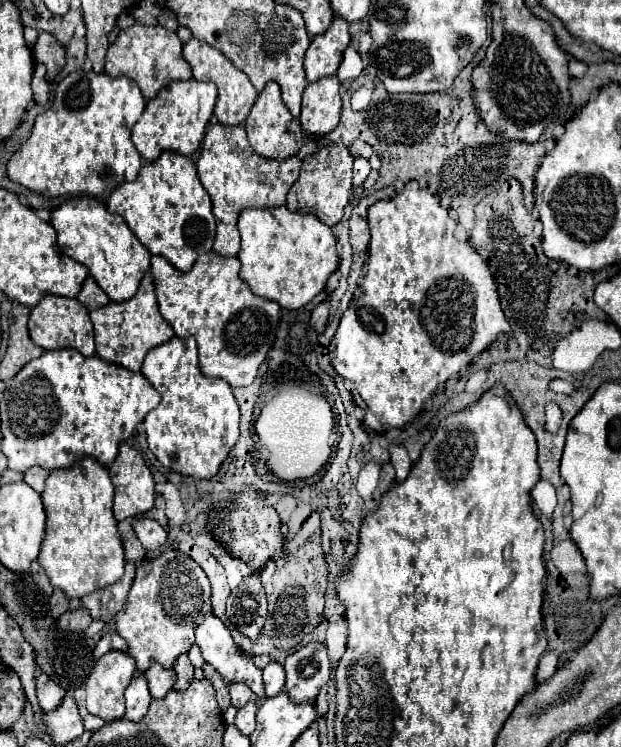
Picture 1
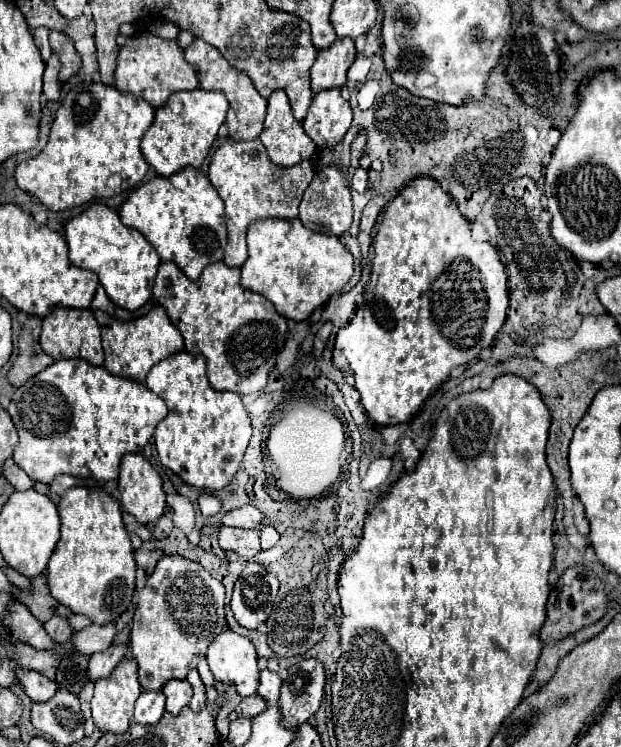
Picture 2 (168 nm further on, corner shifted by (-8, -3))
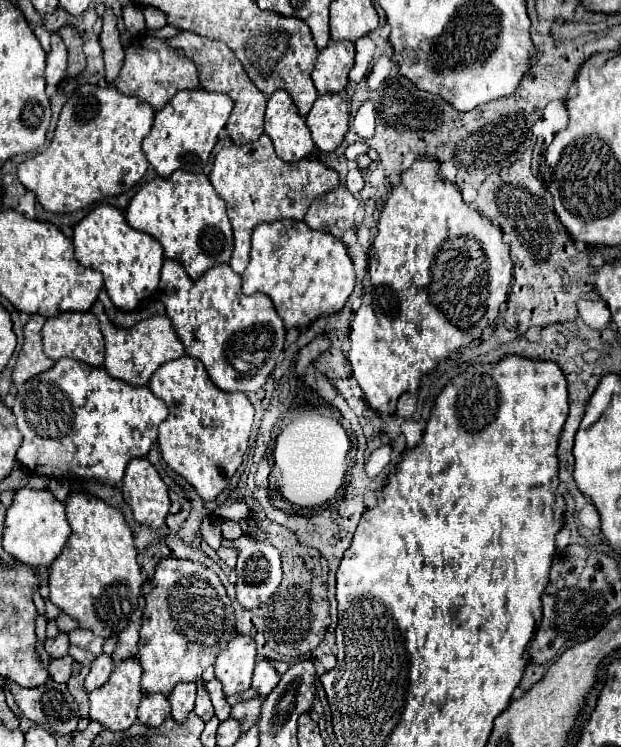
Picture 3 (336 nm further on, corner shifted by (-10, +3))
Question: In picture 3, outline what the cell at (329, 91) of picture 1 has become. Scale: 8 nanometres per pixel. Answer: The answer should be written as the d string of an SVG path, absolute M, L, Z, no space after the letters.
M338 93L320 95L310 109L306 123L312 133L312 141L320 151L334 151L348 131L348 101Z

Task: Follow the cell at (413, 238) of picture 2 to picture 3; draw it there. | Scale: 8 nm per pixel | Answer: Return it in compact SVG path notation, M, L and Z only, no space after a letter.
M420 159L420 161L414 161L412 167L402 173L402 183L396 189L392 189L390 195L388 195L388 201L386 201L384 211L382 211L380 221L378 221L378 235L376 235L376 239L370 247L370 271L368 273L370 273L368 275L370 279L368 279L368 287L364 287L364 301L362 301L362 307L354 313L352 327L350 327L348 361L350 361L352 371L354 371L352 375L358 381L358 385L362 387L364 399L368 401L368 405L378 413L396 413L396 403L398 403L398 397L402 393L414 395L420 387L420 379L428 371L432 371L440 361L448 359L450 353L456 353L462 347L470 345L474 339L480 339L484 329L494 323L494 319L498 317L500 305L508 299L508 287L510 287L510 281L512 281L512 261L510 261L510 249L502 241L502 231L492 223L484 223L482 217L478 213L474 213L462 201L458 187L440 177L438 161Z

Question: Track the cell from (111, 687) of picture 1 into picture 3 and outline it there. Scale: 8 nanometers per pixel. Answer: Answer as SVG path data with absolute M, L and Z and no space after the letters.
M128 657L120 665L116 665L110 679L102 687L98 687L94 693L90 693L90 719L98 721L102 727L110 731L128 729L130 725L134 725L136 709L144 695L140 689L140 675L142 675L142 667L136 657Z

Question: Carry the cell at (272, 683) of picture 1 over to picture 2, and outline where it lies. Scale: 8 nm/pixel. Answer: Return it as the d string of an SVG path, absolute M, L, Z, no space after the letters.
M268 669L260 671L260 685L258 685L258 695L266 699L266 703L270 705L276 705L276 699L280 697L280 675L278 673L272 673Z

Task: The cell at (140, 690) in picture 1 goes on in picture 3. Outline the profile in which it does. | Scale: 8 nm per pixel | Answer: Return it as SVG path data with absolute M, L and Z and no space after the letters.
M146 693L138 707L138 721L150 727L162 725L162 721L170 715L170 703L166 695Z

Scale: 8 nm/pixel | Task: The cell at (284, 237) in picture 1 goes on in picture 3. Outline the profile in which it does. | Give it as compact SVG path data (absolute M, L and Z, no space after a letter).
M280 219L276 223L262 223L254 229L250 263L248 263L246 271L242 273L242 291L246 295L252 295L256 291L266 293L272 299L284 325L300 327L300 325L306 325L306 323L318 319L320 315L340 311L354 289L354 279L356 279L356 275L354 275L352 259L348 257L346 245L340 239L336 239L328 233L322 233L322 231L314 231L304 221Z

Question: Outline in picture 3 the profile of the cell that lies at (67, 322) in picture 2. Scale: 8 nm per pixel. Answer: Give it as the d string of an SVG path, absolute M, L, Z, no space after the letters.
M64 311L52 319L46 319L42 327L42 341L44 341L44 353L54 361L62 357L72 357L94 367L102 367L104 363L104 337L100 333L100 323L96 315L90 311L76 311L76 313Z

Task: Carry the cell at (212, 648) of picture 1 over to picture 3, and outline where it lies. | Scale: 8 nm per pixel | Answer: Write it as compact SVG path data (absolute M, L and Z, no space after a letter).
M236 635L228 641L226 649L218 653L214 671L216 679L224 685L226 695L242 693L250 687L256 665L256 641L246 635Z

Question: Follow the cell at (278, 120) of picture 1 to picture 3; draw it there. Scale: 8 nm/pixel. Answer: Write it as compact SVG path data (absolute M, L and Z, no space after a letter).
M282 89L268 99L264 131L270 135L276 155L282 161L292 163L304 159L314 149L306 121L298 115L292 97Z

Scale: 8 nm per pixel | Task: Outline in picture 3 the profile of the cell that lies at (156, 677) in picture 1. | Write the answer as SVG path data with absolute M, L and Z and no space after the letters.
M178 683L172 693L168 695L168 701L172 705L172 717L180 723L188 717L188 713L194 709L194 697L196 697L196 685L194 683Z

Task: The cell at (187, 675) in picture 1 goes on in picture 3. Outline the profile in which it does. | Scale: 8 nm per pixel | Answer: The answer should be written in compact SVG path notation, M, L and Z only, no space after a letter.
M198 679L196 685L198 685L198 695L196 695L194 713L196 713L198 717L202 717L204 721L208 721L208 719L214 715L214 709L212 709L212 703L210 703L210 695L208 695L208 691L206 691L202 679Z

